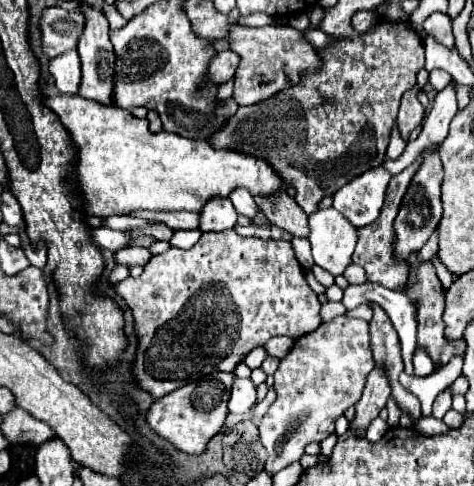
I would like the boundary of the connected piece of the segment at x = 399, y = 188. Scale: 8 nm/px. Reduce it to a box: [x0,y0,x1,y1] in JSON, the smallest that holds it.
[354,158,420,292]

